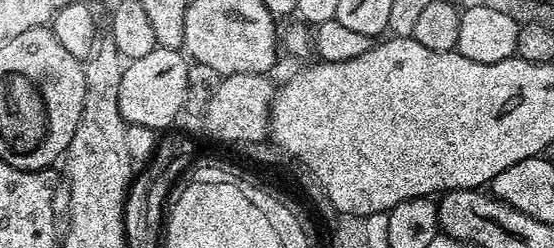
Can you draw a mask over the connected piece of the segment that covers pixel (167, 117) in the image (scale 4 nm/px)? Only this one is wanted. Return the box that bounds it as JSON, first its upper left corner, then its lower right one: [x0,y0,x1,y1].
[118,48,190,130]

